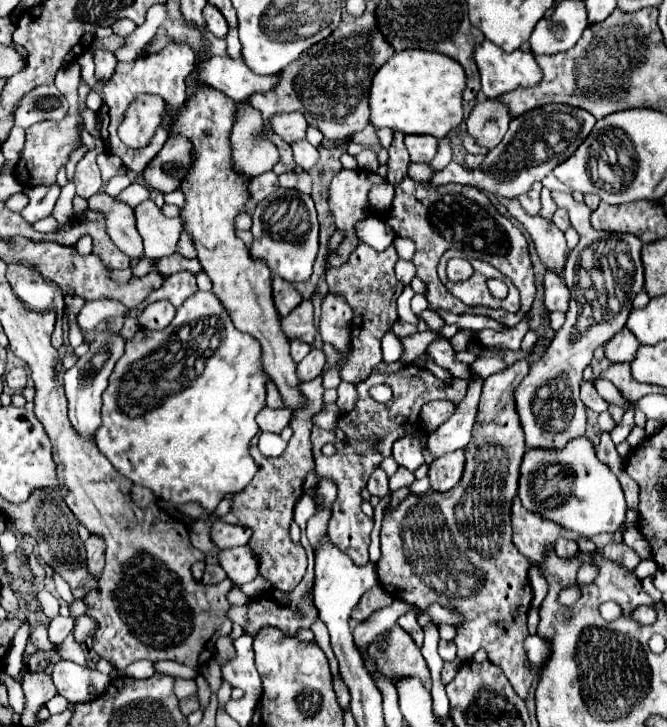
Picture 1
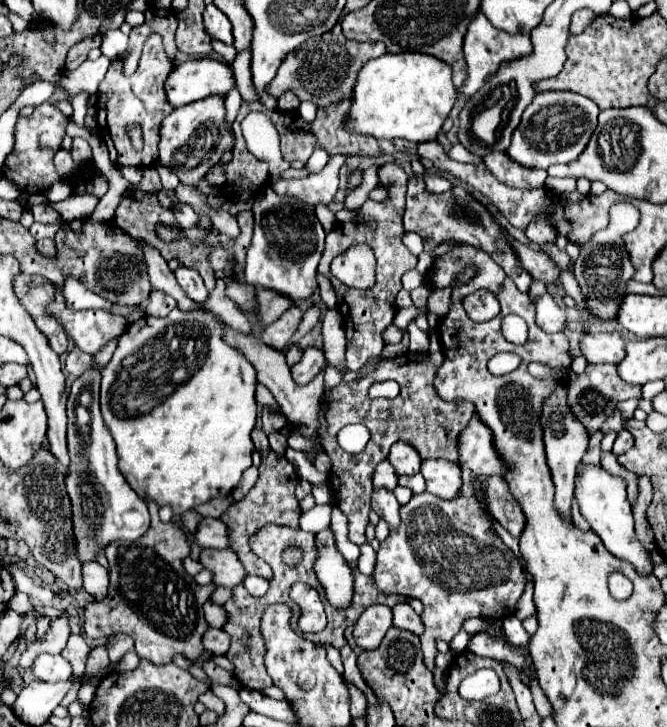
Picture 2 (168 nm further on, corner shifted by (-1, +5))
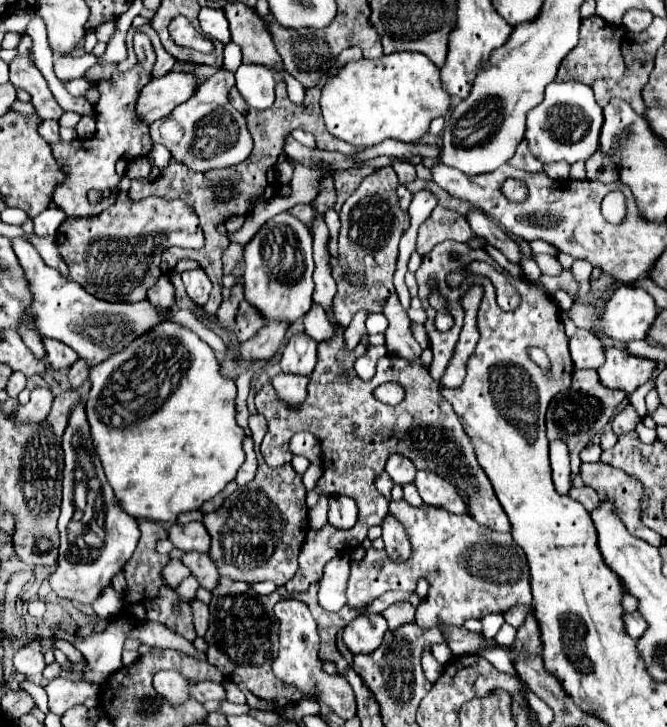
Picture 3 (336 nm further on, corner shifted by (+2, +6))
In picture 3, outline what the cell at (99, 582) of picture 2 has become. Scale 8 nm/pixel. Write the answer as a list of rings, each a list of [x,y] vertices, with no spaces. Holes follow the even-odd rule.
[[[107,588],[95,602],[93,602],[93,610],[99,618],[103,620],[109,620],[109,618],[115,618],[123,608],[123,600],[121,596],[113,590],[113,588]]]

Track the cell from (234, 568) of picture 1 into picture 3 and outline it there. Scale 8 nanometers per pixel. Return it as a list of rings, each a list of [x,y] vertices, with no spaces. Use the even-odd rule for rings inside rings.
[[[187,552],[181,556],[181,562],[191,570],[191,574],[197,578],[199,586],[205,590],[213,590],[217,586],[217,566],[209,560],[207,554],[201,552]]]

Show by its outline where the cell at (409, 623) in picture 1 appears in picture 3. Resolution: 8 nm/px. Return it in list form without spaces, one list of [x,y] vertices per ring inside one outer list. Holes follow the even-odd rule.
[[[399,602],[399,604],[393,604],[387,610],[383,610],[381,616],[387,620],[389,630],[397,630],[403,624],[415,622],[415,608],[409,602]]]

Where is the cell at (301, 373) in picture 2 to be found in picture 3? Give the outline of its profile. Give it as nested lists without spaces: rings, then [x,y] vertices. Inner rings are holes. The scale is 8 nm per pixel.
[[[279,374],[271,380],[277,398],[289,404],[289,408],[297,408],[307,398],[307,378],[293,374]]]

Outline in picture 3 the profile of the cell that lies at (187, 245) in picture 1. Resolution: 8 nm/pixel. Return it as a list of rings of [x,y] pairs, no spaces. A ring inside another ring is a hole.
[[[119,192],[117,202],[99,216],[93,218],[69,218],[61,224],[59,232],[59,252],[67,260],[71,270],[71,280],[81,284],[89,294],[107,300],[107,302],[139,302],[147,298],[147,290],[157,282],[161,274],[161,254],[169,246],[179,248],[203,248],[205,238],[195,210],[183,200],[165,200],[165,198],[145,198],[139,202],[129,200],[127,192]]]

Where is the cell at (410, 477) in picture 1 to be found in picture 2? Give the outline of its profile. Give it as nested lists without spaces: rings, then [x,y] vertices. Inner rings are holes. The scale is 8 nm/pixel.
[[[420,473],[416,475],[400,475],[400,485],[406,485],[412,489],[412,493],[422,493],[424,491],[424,477]]]

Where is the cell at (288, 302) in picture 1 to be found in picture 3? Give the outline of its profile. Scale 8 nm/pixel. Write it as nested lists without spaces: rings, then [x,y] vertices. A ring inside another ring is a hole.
[[[241,302],[239,304],[239,312],[237,312],[237,322],[233,328],[233,334],[239,342],[245,342],[249,338],[253,338],[257,334],[259,328],[263,328],[265,322],[261,322],[261,314],[257,314],[257,310],[253,310],[253,306],[249,306],[249,302]]]

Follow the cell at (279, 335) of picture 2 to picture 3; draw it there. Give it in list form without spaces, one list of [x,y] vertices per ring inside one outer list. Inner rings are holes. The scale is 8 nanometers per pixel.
[[[267,322],[253,338],[241,344],[241,356],[247,362],[255,360],[271,360],[275,352],[279,350],[283,338],[285,338],[287,326],[281,326],[281,322]]]

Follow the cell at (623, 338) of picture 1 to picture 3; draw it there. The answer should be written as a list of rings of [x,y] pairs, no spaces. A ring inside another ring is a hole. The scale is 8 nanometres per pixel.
[[[563,316],[565,334],[569,338],[569,352],[575,368],[597,368],[605,362],[601,338],[589,334],[587,330],[577,328],[569,316]]]

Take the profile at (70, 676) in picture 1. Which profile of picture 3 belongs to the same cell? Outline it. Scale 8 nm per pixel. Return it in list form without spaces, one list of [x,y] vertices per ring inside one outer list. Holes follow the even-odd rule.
[[[23,646],[15,652],[13,656],[13,666],[25,674],[25,676],[35,676],[35,674],[41,674],[43,668],[45,668],[45,660],[43,660],[43,654],[37,650],[37,648],[31,648],[31,646]]]

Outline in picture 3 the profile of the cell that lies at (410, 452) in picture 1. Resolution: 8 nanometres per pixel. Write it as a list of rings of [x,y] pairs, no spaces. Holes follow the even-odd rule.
[[[391,454],[389,456],[389,462],[387,462],[387,468],[385,472],[391,476],[391,480],[395,484],[409,484],[415,480],[415,466],[413,462],[409,462],[409,458],[401,456],[401,454]]]

